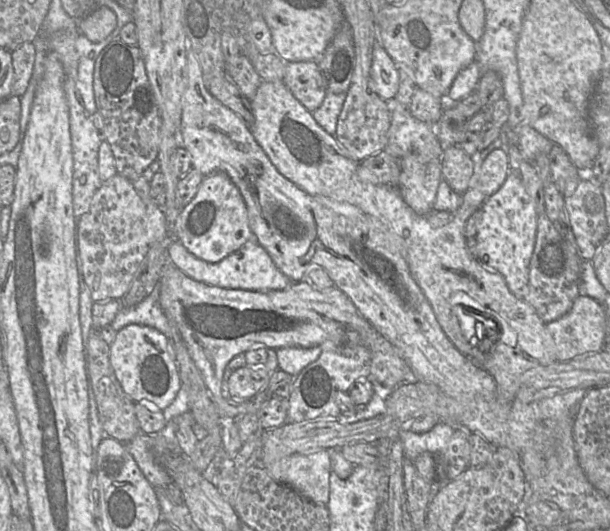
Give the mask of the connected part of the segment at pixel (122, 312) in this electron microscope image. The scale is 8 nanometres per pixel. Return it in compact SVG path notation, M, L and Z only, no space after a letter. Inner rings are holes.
M158 288L137 305L130 308L121 307L111 325L115 331L130 324L147 325L155 328L170 339L167 316L160 306Z

